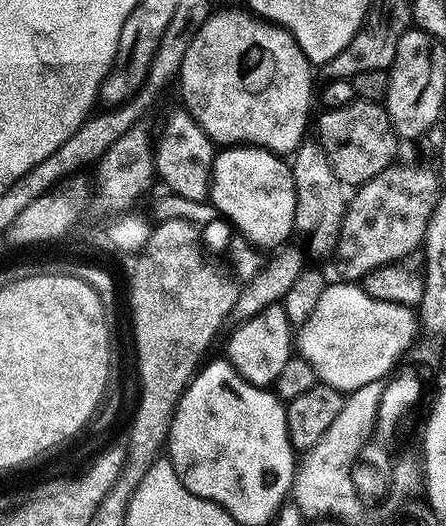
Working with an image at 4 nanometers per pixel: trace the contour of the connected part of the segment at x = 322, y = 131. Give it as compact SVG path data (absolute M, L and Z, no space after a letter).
M354 99L347 107L325 109L322 114L318 121L316 118L315 135L335 175L339 175L343 183L351 183L355 187L367 185L372 177L381 176L381 172L394 164L399 138L384 104Z

